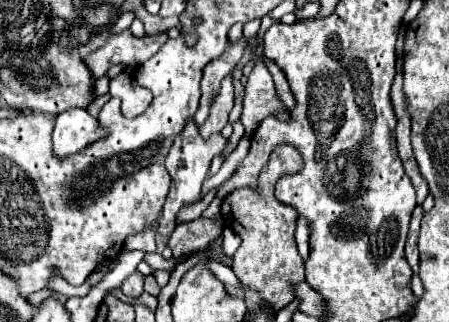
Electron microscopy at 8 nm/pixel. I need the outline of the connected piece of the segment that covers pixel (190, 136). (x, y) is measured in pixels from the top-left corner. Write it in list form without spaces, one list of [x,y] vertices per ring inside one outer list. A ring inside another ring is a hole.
[[[193,118],[187,120],[185,130],[181,130],[181,134],[175,138],[175,144],[171,146],[171,150],[169,150],[169,154],[165,158],[165,168],[171,174],[171,190],[167,194],[167,202],[163,206],[163,214],[161,214],[161,220],[159,220],[159,226],[157,226],[159,234],[169,236],[175,230],[175,216],[181,210],[181,206],[199,202],[201,184],[207,178],[209,164],[211,164],[213,156],[217,156],[223,150],[223,146],[225,146],[225,137],[221,136],[221,134],[215,134],[215,136],[205,140],[197,130],[195,120]]]

